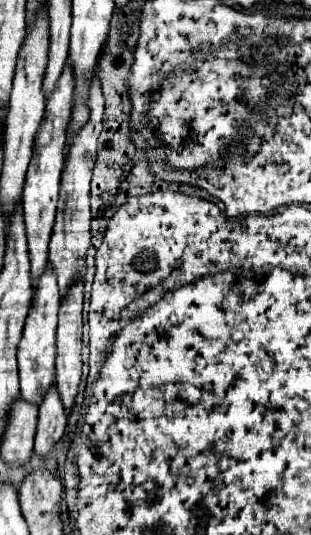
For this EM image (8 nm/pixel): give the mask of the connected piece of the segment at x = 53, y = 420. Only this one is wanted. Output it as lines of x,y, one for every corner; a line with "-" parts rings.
51,387
43,403
39,405
39,423
37,423
37,435
35,435
35,453
39,457
45,457
55,449
55,445
63,437
65,425
67,425
67,415
59,401
57,389

